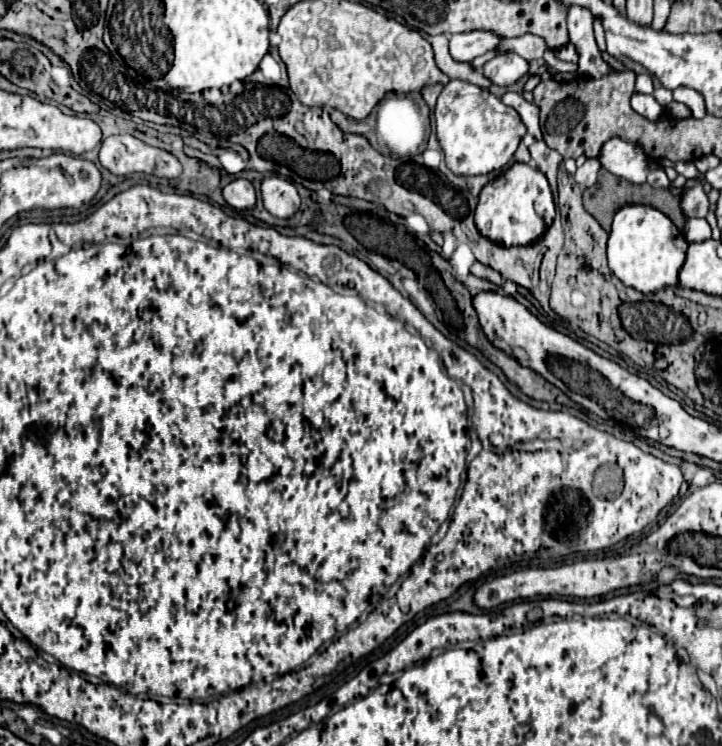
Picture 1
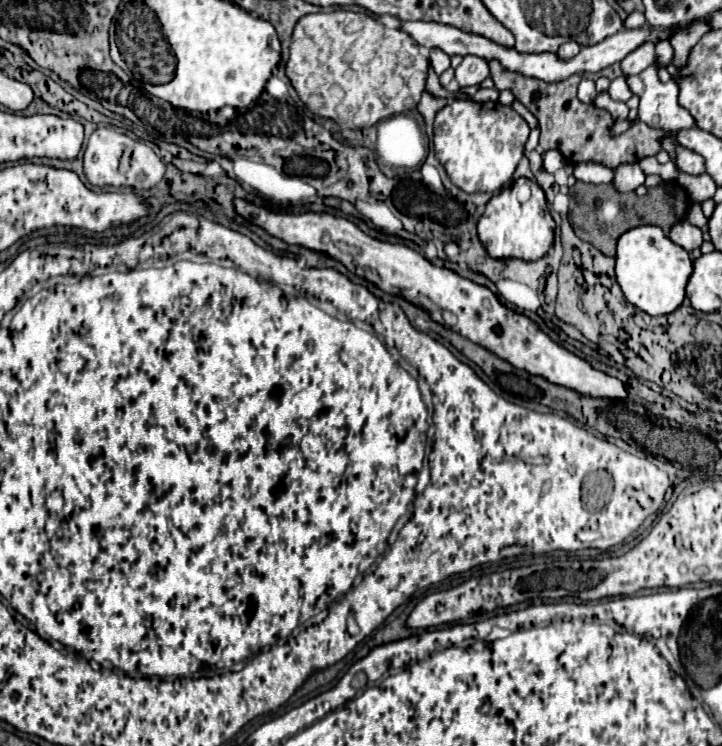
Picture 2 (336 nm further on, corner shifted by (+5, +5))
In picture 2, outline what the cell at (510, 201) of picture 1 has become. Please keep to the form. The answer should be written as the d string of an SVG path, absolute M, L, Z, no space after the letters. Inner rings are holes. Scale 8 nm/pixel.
M516 182L490 198L490 202L486 204L486 212L482 214L482 218L478 222L478 236L492 258L538 260L550 250L550 246L554 242L554 226L556 224L548 210L548 202L546 202L542 188L536 182L532 182L530 198L520 202L518 182Z

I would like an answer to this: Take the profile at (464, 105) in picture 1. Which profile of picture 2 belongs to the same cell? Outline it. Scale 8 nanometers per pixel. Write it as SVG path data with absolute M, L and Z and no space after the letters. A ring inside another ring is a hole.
M456 98L436 114L432 142L434 154L452 184L464 192L496 192L512 180L512 174L524 154L528 134L530 126L510 106L500 102L480 104L470 98Z

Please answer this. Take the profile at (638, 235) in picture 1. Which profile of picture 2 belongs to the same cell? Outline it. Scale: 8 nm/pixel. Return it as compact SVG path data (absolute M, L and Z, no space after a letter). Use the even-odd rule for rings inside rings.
M636 226L618 238L616 280L628 302L640 310L658 316L674 312L684 300L684 288L692 274L692 260L684 248L674 244L660 226Z

